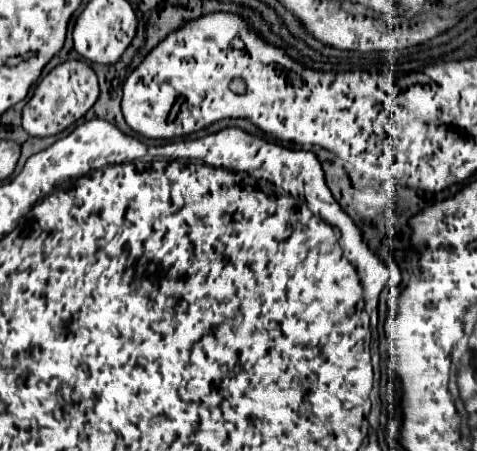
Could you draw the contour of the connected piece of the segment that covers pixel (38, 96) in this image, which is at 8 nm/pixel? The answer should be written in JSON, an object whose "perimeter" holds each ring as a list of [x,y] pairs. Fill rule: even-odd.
{"perimeter":[[[67,60],[37,84],[31,100],[23,108],[23,128],[27,130],[27,134],[37,138],[59,134],[79,118],[83,118],[95,104],[99,94],[98,78],[91,66],[81,60]]]}

